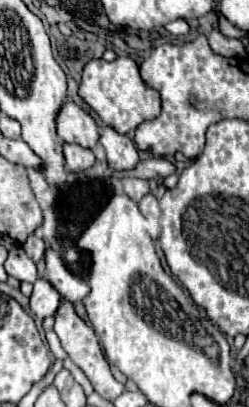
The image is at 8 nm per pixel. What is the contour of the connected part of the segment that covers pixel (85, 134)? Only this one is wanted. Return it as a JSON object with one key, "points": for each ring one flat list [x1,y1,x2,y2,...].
{"points":[[72,100,64,102,64,108,60,110,56,124,58,136,66,144,80,144,84,148,94,148,98,144,98,124,86,110,82,110]]}

